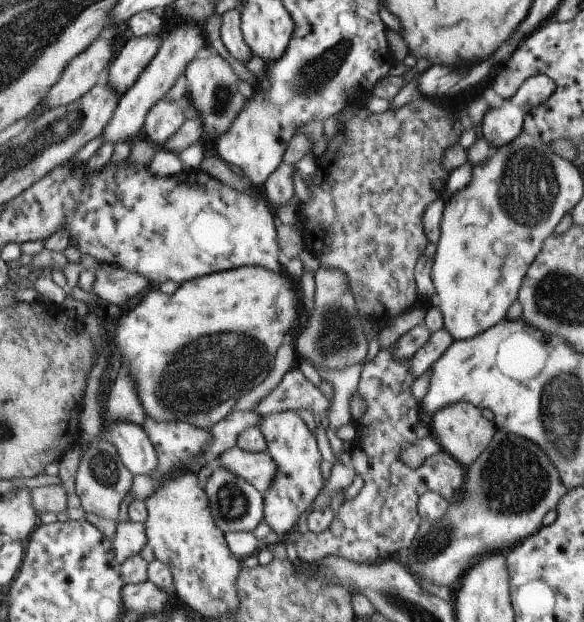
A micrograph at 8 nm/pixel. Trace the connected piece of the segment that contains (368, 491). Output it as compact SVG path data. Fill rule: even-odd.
M390 345L389 348L380 349L377 356L364 366L358 394L365 402L365 408L362 416L355 422L356 437L352 440L352 449L349 452L350 465L354 467L356 475L361 477L364 484L352 500L341 505L332 525L326 531L314 533L309 530L298 537L296 551L302 561L317 562L324 556L332 554L347 557L352 561L377 564L396 557L399 552L408 550L417 538L418 530L421 529L422 519L419 511L421 497L427 491L433 491L442 494L452 503L465 487L467 468L446 450L428 457L424 465L418 469L408 467L402 461L402 451L434 434L432 425L431 427L424 425L420 417L420 410L424 410L421 401L416 401L412 395L412 385L417 377L411 372L411 361L412 358L397 360L394 345Z

